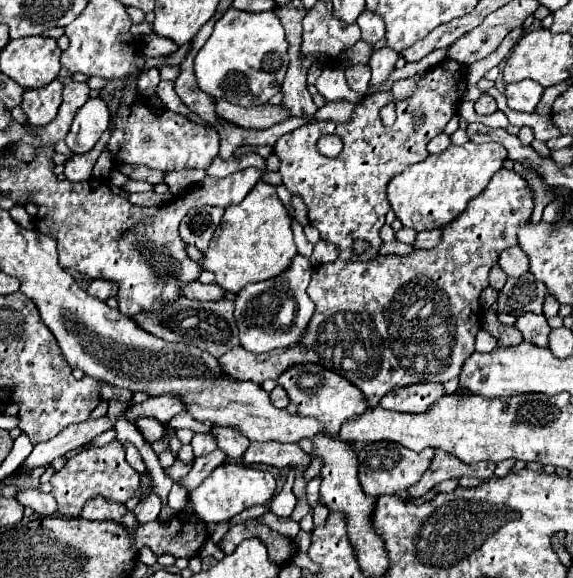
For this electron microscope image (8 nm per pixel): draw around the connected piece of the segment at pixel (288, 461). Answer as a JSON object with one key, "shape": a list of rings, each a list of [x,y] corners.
{"shape":[[[251,442],[247,448],[247,458],[243,454],[243,464],[269,464],[277,468],[290,467],[297,471],[297,478],[293,486],[293,493],[297,498],[296,507],[291,514],[291,518],[299,522],[309,511],[306,500],[306,484],[304,484],[305,468],[311,462],[311,456],[305,454],[299,444],[279,444],[279,442]]]}

